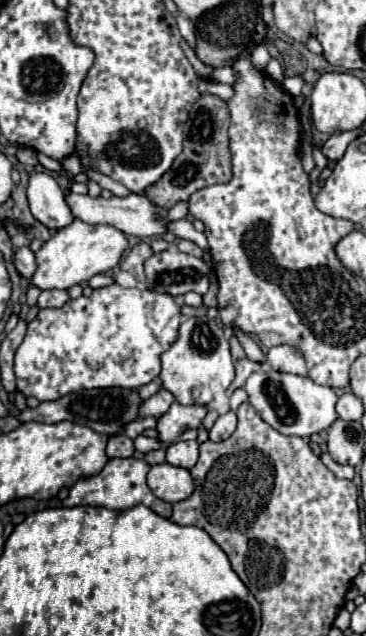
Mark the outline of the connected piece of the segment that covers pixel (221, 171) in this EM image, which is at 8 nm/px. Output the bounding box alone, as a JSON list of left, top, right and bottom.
[145,93,231,209]

